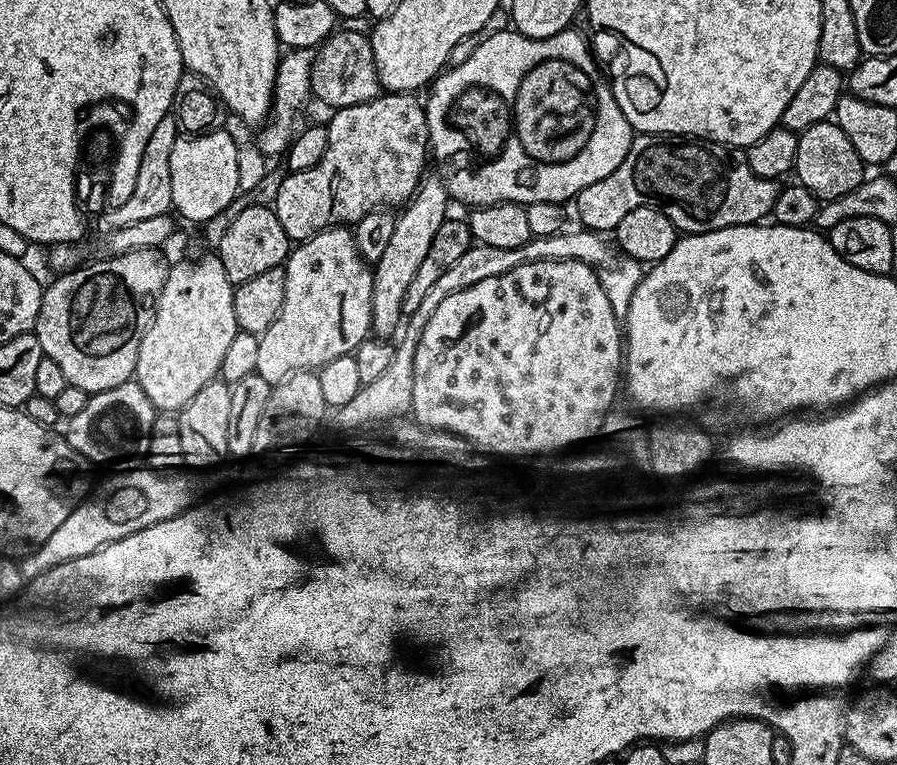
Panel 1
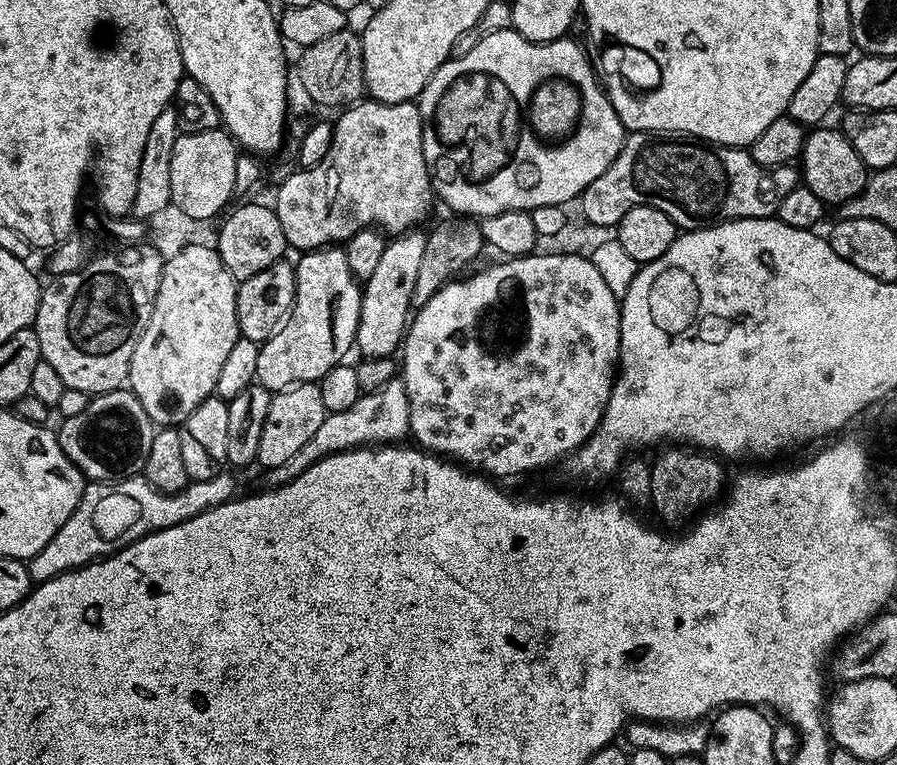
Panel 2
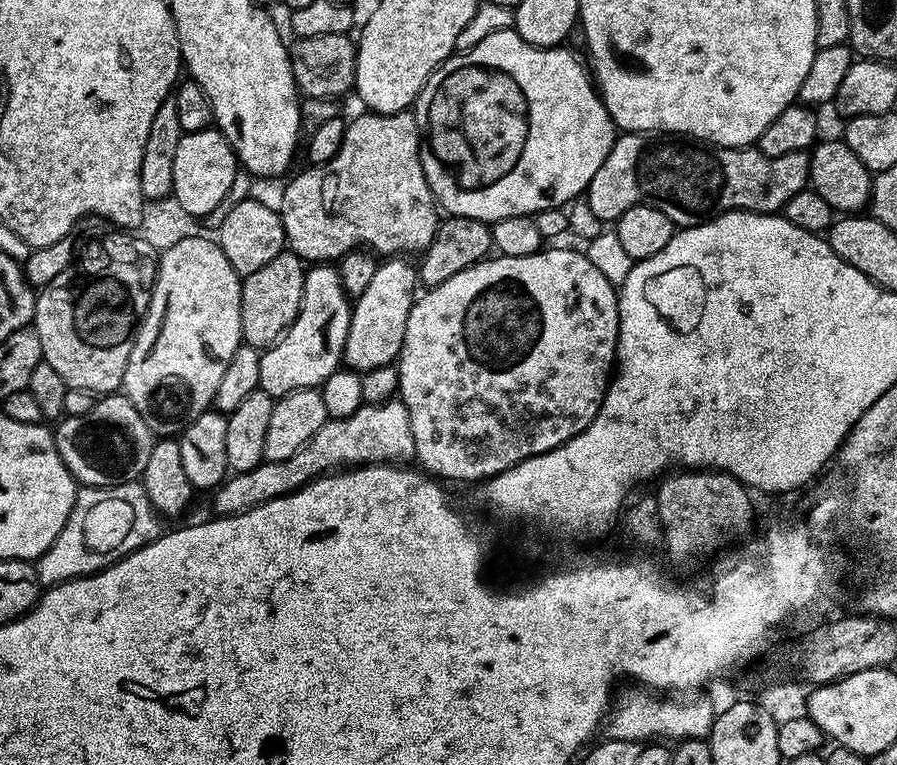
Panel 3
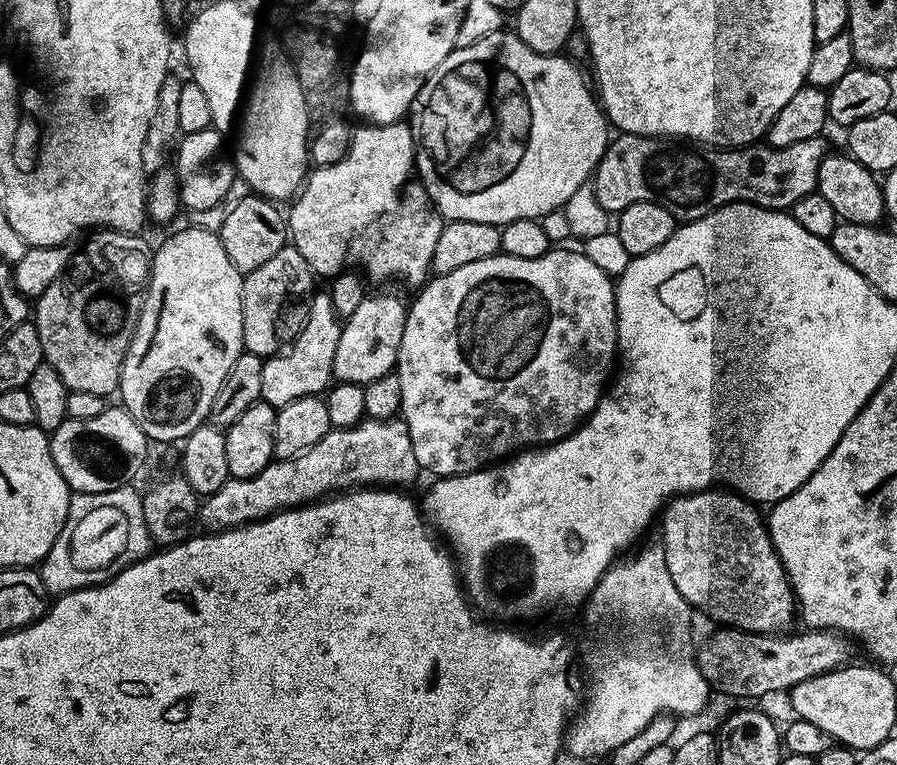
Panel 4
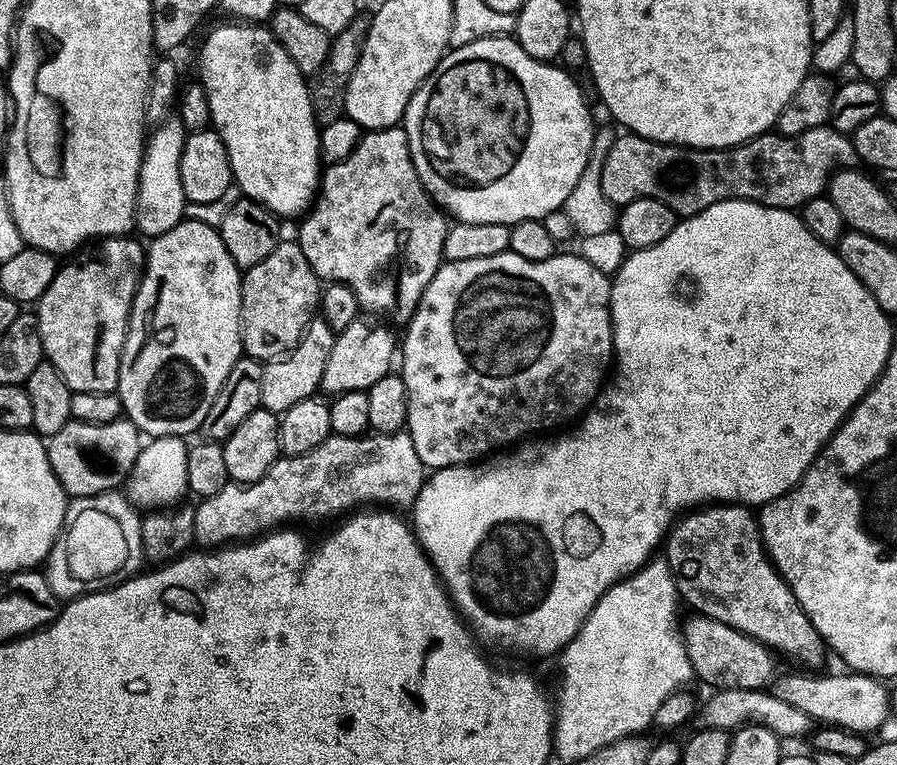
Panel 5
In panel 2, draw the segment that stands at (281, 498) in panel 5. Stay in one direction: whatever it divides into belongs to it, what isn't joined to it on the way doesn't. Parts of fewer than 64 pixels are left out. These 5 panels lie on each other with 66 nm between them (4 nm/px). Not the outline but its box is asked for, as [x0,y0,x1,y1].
[267,378,410,484]

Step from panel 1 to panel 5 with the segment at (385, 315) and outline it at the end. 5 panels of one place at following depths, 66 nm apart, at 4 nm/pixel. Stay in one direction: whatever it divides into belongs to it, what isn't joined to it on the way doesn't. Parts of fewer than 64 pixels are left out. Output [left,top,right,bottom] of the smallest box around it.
[320,318,398,397]

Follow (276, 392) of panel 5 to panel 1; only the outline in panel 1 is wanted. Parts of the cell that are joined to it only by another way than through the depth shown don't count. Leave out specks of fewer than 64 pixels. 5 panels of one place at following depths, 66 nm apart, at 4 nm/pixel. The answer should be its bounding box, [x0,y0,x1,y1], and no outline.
[255,226,373,385]

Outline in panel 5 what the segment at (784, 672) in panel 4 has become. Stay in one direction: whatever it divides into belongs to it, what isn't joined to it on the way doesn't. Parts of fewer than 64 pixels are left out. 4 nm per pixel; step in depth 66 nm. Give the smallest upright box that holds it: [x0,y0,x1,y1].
[682,614,777,690]

